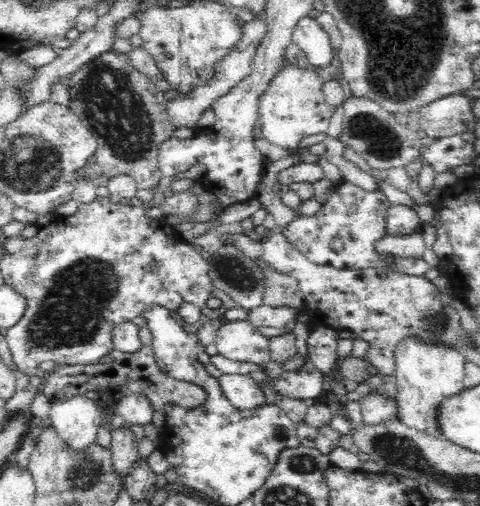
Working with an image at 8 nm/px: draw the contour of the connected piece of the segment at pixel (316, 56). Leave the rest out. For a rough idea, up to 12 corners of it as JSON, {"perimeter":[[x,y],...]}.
{"perimeter":[[302,17],[292,43],[311,68],[330,68],[333,46],[315,18]]}

